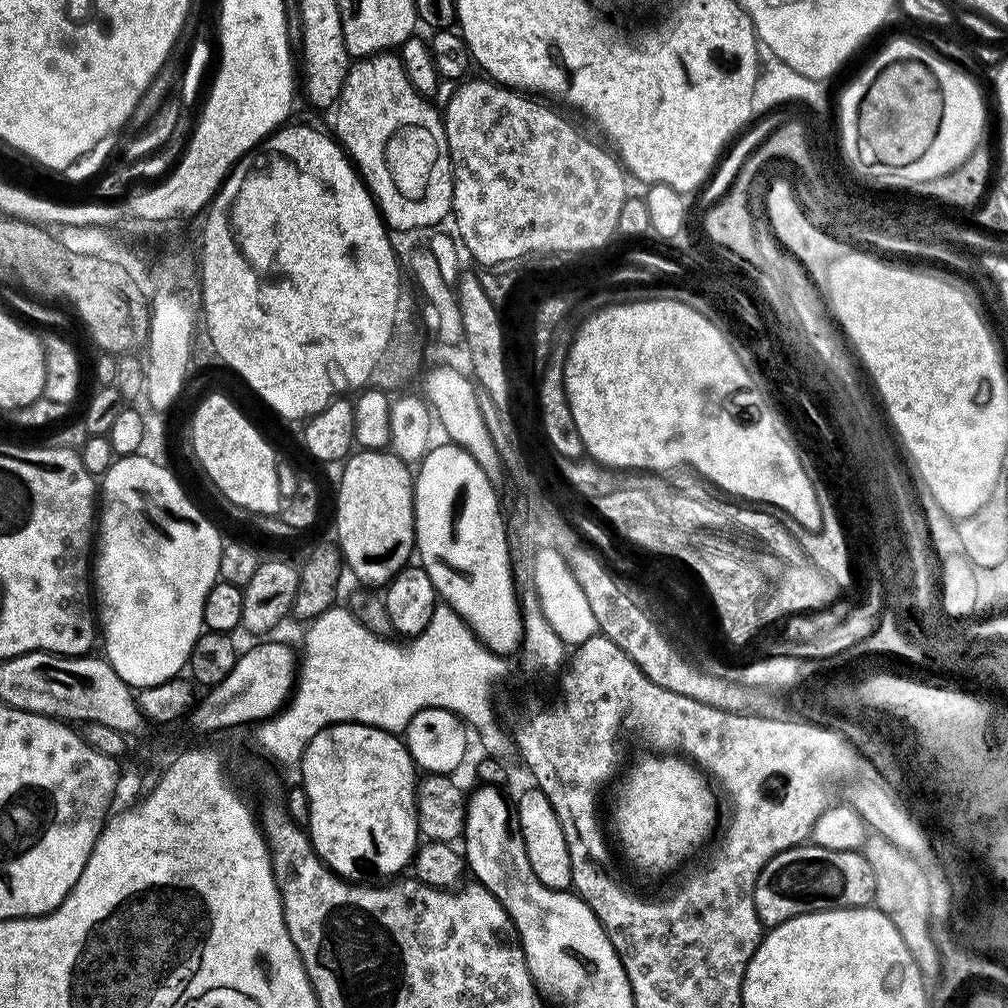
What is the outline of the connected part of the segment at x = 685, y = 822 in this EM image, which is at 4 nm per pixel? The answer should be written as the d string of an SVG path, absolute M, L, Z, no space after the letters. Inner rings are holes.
M679 754L647 755L634 761L628 773L626 768L619 777L620 789L612 800L610 832L620 843L621 854L638 871L660 876L690 859L708 839L713 839L718 792L691 760Z

